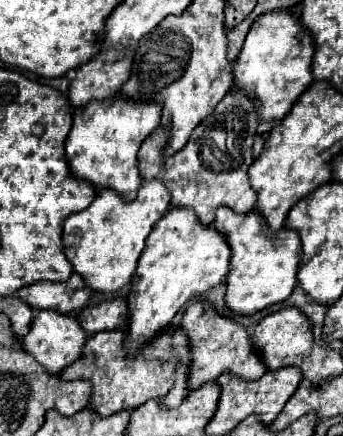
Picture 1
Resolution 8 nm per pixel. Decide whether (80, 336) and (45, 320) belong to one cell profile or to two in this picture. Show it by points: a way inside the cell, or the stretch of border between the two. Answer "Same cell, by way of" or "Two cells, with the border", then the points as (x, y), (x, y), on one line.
Same cell, by way of (63, 334)

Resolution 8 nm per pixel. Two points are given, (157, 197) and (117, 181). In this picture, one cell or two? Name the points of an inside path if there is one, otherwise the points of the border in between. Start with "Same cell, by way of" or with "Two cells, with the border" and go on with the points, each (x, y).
Two cells, with the border (96, 191), (107, 188), (111, 189), (111, 192), (115, 192), (127, 204), (130, 204), (136, 199), (141, 184), (144, 183)

